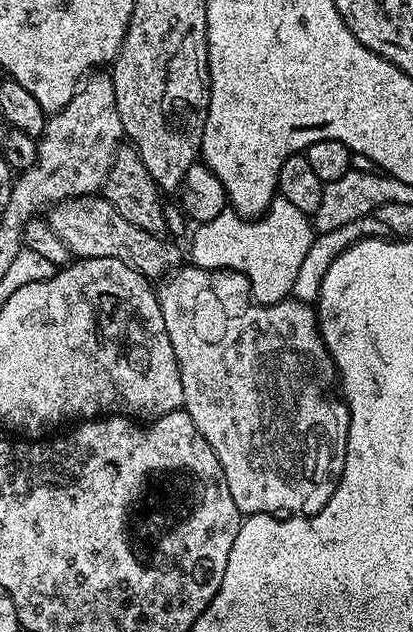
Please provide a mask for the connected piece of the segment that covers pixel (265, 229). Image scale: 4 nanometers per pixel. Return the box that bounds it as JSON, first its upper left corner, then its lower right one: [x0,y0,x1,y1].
[191,198,314,304]

